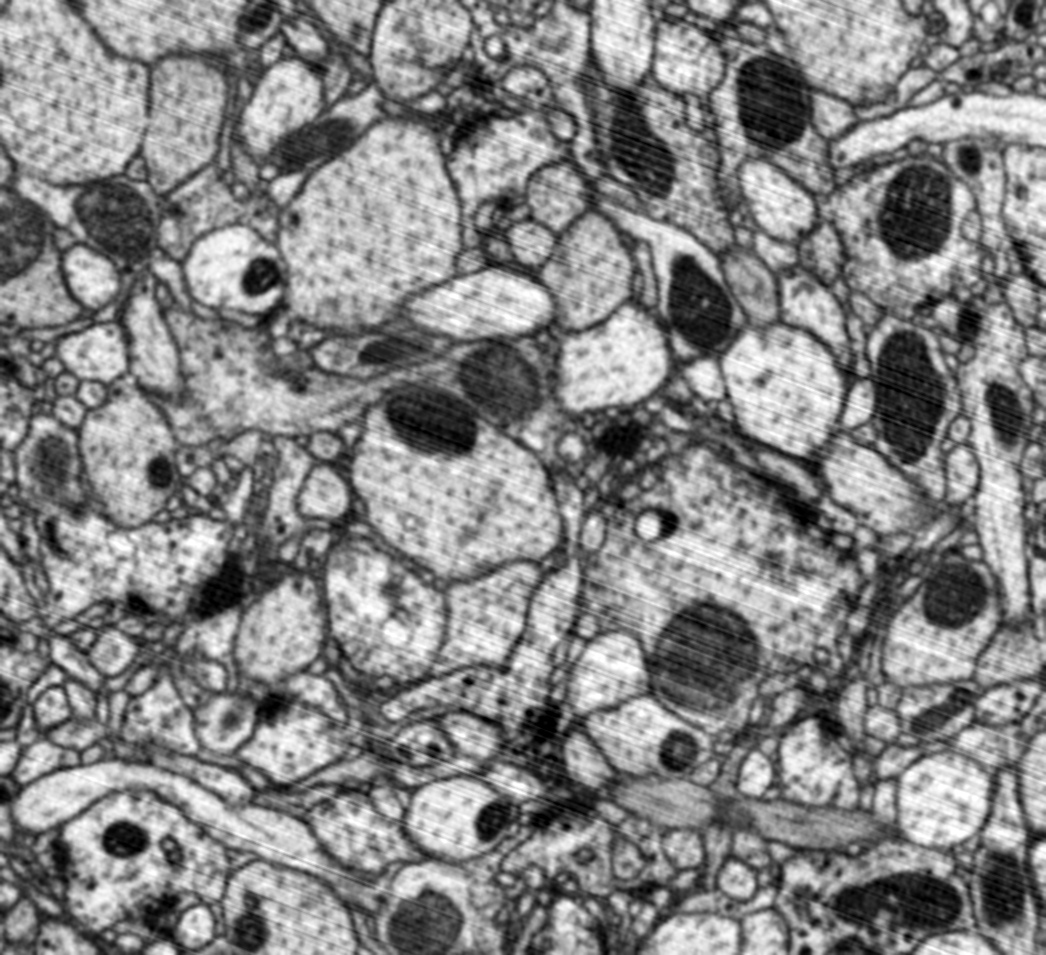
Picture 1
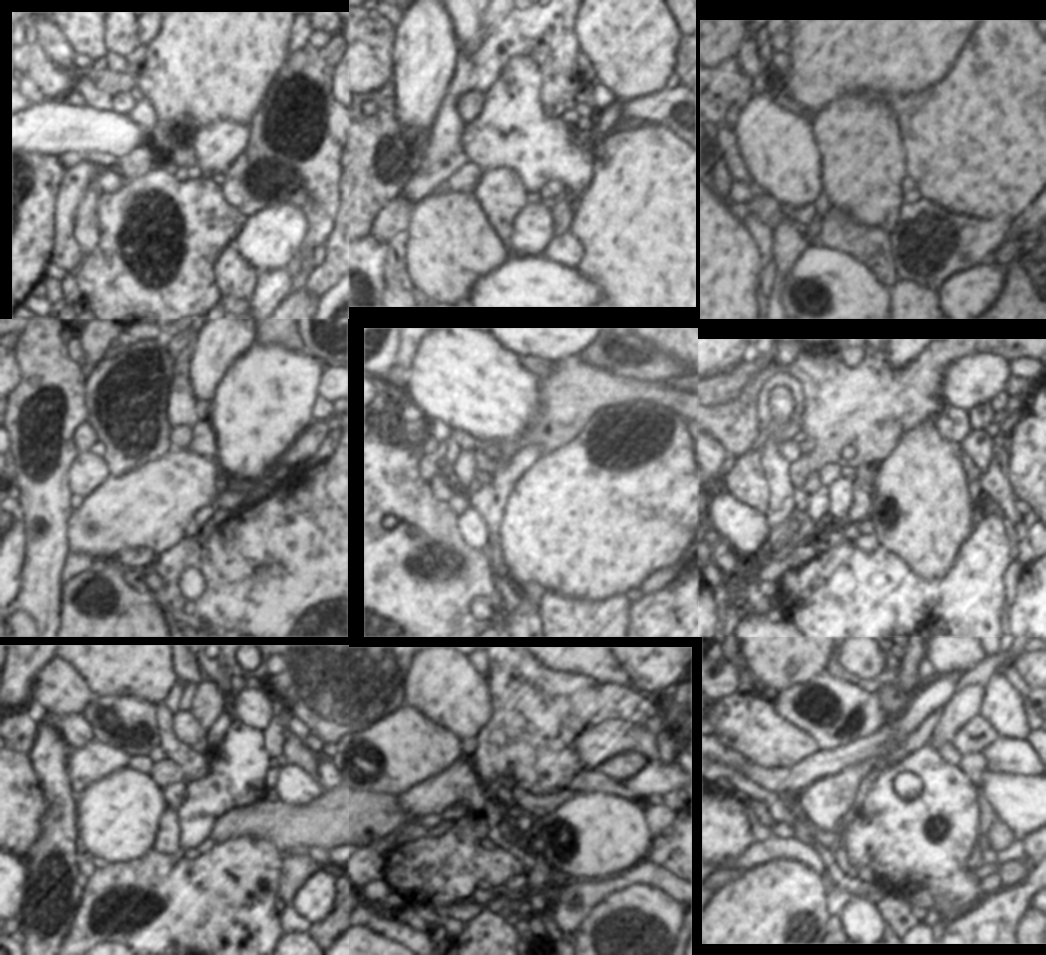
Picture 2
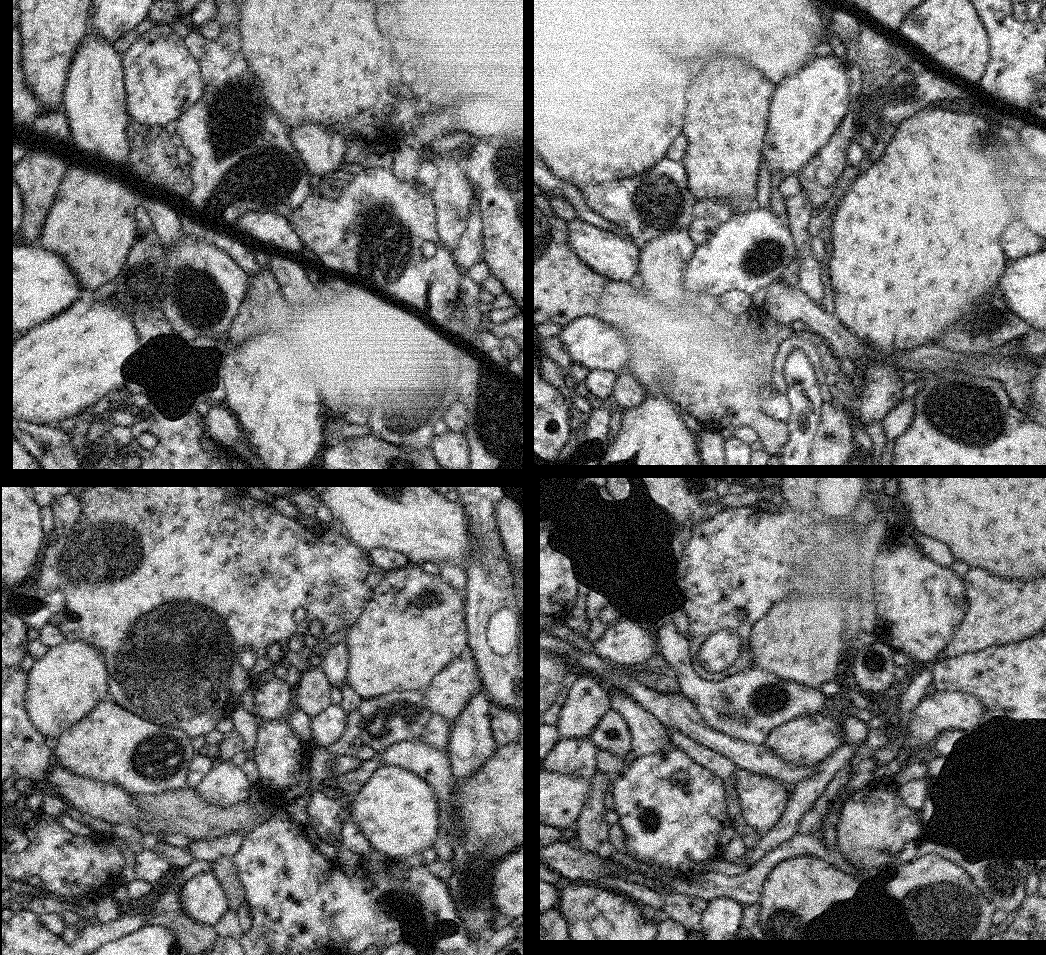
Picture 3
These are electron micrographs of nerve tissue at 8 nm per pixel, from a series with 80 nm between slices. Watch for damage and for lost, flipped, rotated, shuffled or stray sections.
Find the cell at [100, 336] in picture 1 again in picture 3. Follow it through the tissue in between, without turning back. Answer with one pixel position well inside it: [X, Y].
[592, 343]

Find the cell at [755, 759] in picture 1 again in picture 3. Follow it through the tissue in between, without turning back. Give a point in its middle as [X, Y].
[225, 785]

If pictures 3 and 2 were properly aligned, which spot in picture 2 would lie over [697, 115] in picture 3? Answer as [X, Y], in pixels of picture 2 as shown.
[889, 158]

